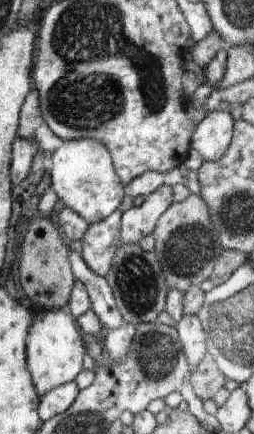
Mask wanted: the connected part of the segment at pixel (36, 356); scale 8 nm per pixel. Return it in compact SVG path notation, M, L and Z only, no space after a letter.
M37 310L34 314L34 328L30 328L30 372L34 372L34 384L38 384L38 392L45 395L62 384L74 382L78 373L83 369L83 358L86 354L84 342L78 336L74 318L70 318L62 310Z

